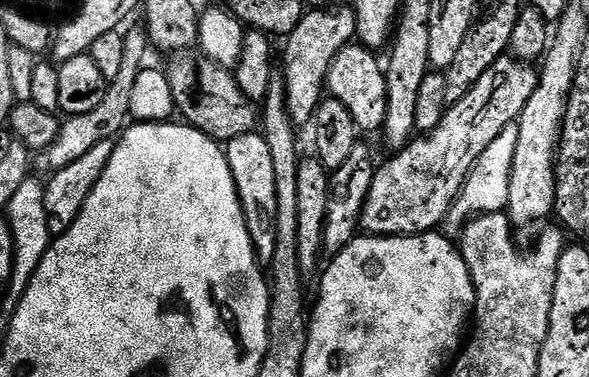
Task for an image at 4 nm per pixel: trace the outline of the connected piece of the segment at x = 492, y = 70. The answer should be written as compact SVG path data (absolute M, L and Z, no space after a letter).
M508 54L494 62L473 89L460 102L449 107L434 131L413 139L393 155L396 156L393 160L377 167L366 206L362 210L361 229L374 236L421 236L423 232L439 229L447 221L448 212L460 197L468 175L476 160L482 158L486 146L490 146L490 142L494 142L494 138L498 138L498 134L502 134L506 126L519 121L526 102L530 102L530 94L534 94L534 86L538 86L539 77L539 71L531 63Z

